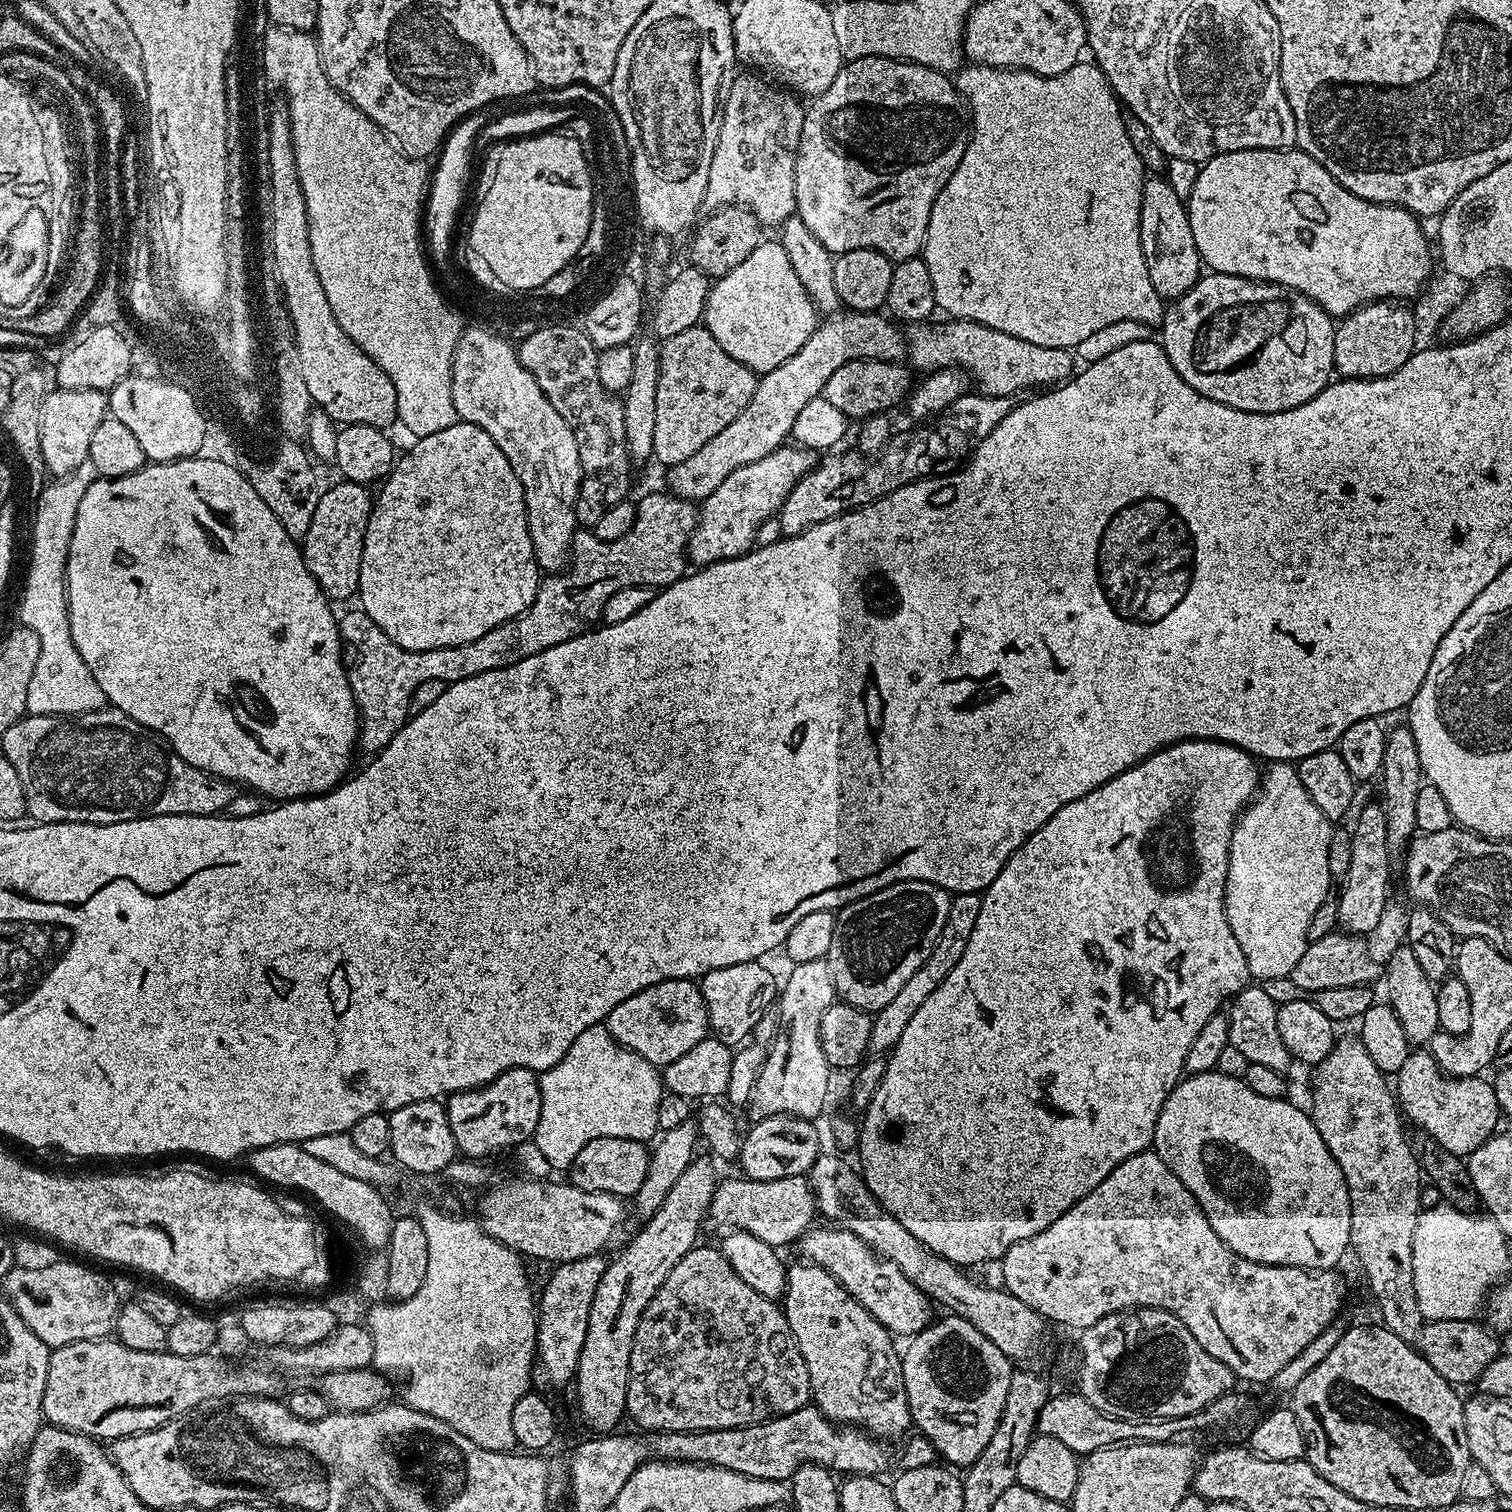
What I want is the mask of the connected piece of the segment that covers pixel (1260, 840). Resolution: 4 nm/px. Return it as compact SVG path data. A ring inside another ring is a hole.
M1276 762L1271 765L1269 772L1265 771L1262 776L1262 787L1257 791L1256 795L1252 797L1247 808L1243 809L1237 816L1235 823L1232 825L1232 841L1229 844L1228 850L1228 873L1226 874L1224 886L1224 909L1226 910L1226 922L1230 922L1230 930L1234 930L1234 938L1238 938L1238 946L1242 946L1242 954L1246 954L1246 966L1248 967L1249 977L1258 979L1260 982L1268 982L1264 980L1280 980L1291 977L1294 966L1298 966L1298 958L1302 958L1302 954L1309 946L1308 927L1310 926L1310 918L1314 918L1314 910L1318 910L1329 899L1328 887L1332 884L1332 872L1328 869L1328 851L1332 848L1332 828L1334 828L1333 821L1326 818L1326 814L1322 814L1322 810L1318 810L1318 806L1314 806L1314 798L1310 798L1310 794L1306 794L1306 786L1302 786L1302 778L1296 773L1296 764L1292 762Z

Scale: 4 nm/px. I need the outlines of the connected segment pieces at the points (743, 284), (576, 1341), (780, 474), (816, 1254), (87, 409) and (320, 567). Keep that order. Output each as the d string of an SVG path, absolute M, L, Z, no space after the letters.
M765 239L739 266L734 266L730 274L719 277L709 287L708 301L704 307L703 327L714 334L714 339L730 358L742 362L752 372L763 374L774 370L774 366L782 366L786 358L798 354L798 349L806 343L806 338L814 334L818 323L816 307L810 302L802 282L798 282L794 269L790 267L790 258L786 258L786 250L775 239Z
M603 1255L587 1256L557 1264L551 1270L544 1289L538 1292L536 1314L536 1353L538 1364L544 1367L544 1376L552 1384L571 1385L576 1378L578 1358L582 1354L582 1342L586 1342L586 1330L590 1322L590 1302L594 1302L594 1290L602 1282L602 1274L608 1269Z
M785 446L774 454L766 454L766 458L758 462L750 462L750 466L738 466L738 470L729 474L726 482L699 505L696 525L688 539L687 559L691 563L693 560L696 566L703 566L743 556L753 547L760 525L779 513L790 490L794 490L796 483L817 463L817 453L812 449Z
M824 1227L828 1228L809 1228L798 1241L800 1252L804 1255L801 1257L807 1263L822 1266L822 1270L831 1274L859 1304L866 1306L866 1310L870 1310L870 1314L878 1318L878 1322L882 1322L884 1329L893 1337L911 1338L933 1323L932 1301L922 1290L918 1290L918 1286L914 1286L914 1282L910 1282L910 1278L906 1278L906 1274L902 1274L902 1270L898 1270L894 1261L877 1256L868 1243L847 1228Z
M57 387L49 391L40 407L40 433L44 467L53 477L68 476L88 459L90 434L108 412L108 397L98 390L66 390Z
M339 483L320 492L310 528L302 541L306 566L332 602L348 600L351 596L353 599L359 593L362 546L374 503L373 493L365 485Z

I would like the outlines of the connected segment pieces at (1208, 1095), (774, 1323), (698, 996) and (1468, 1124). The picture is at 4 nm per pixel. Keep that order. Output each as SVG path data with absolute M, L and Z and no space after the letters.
M1199 1072L1193 1076L1185 1075L1175 1090L1166 1098L1162 1106L1162 1114L1158 1114L1158 1122L1154 1130L1151 1147L1160 1155L1162 1162L1170 1166L1170 1170L1194 1194L1198 1206L1202 1206L1202 1214L1214 1226L1214 1234L1234 1250L1242 1258L1250 1258L1250 1262L1259 1264L1273 1264L1274 1266L1298 1266L1299 1268L1330 1268L1335 1269L1336 1263L1343 1258L1344 1252L1350 1248L1350 1198L1346 1178L1342 1178L1342 1170L1338 1170L1338 1162L1326 1150L1326 1142L1322 1142L1322 1134L1314 1126L1311 1115L1303 1112L1296 1104L1291 1104L1291 1099L1275 1100L1262 1098L1262 1094L1254 1094L1250 1086L1246 1086L1244 1079L1230 1078L1226 1074L1217 1072Z
M719 1247L691 1248L678 1261L674 1270L666 1274L666 1282L658 1286L658 1294L650 1298L646 1310L642 1310L642 1318L638 1322L638 1330L634 1330L634 1346L630 1350L630 1382L626 1390L626 1416L637 1424L637 1429L644 1432L705 1432L706 1430L730 1430L751 1424L760 1424L763 1420L773 1420L776 1416L794 1414L794 1410L805 1407L812 1395L810 1374L806 1370L806 1362L802 1358L802 1350L798 1350L798 1342L790 1330L790 1322L786 1322L783 1307L777 1301L762 1298L754 1286L746 1286L742 1278L734 1272L734 1266L726 1262Z
M695 979L663 980L618 1002L618 1006L610 1010L606 1027L618 1043L634 1050L634 1054L642 1054L646 1062L657 1066L682 1058L686 1050L698 1046L710 1032L706 1002Z
M1412 1050L1394 1073L1394 1095L1401 1113L1409 1121L1412 1119L1428 1135L1429 1141L1450 1150L1450 1154L1466 1158L1501 1127L1502 1109L1495 1087L1484 1079L1483 1075L1449 1076L1440 1069L1431 1051Z

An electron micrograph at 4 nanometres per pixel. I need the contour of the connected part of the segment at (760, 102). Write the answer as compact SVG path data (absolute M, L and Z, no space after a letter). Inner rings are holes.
M752 70L741 71L730 81L722 100L724 117L720 123L718 142L714 146L714 162L710 162L710 178L706 182L704 204L709 209L725 206L748 208L761 226L772 230L779 229L786 222L786 218L794 215L794 166L806 111L805 105L800 105L799 102L801 103L791 91L777 86L771 79Z

